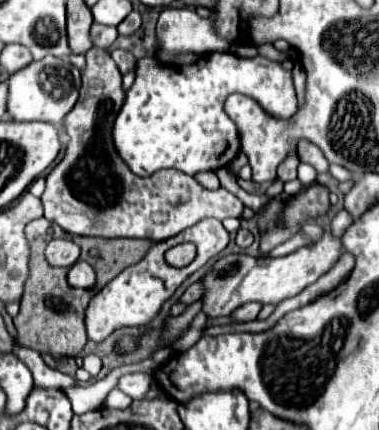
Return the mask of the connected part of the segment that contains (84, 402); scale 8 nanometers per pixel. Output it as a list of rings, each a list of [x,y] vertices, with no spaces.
[[[147,358],[147,360],[143,360],[139,364],[133,364],[133,366],[121,366],[121,368],[113,370],[109,376],[105,376],[103,380],[97,380],[93,384],[71,386],[71,388],[65,388],[63,391],[71,402],[74,414],[85,414],[89,410],[101,408],[101,404],[107,398],[107,394],[115,388],[119,376],[123,376],[127,372],[147,372],[147,374],[153,374],[155,368],[157,368],[157,364],[151,358]]]

